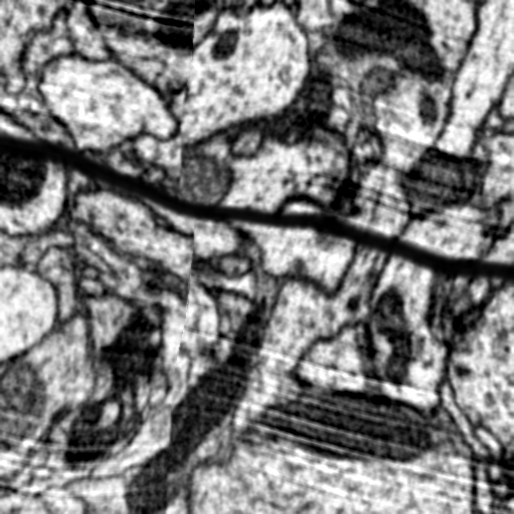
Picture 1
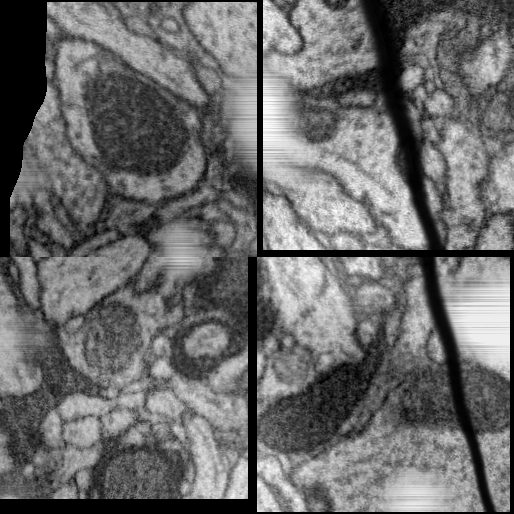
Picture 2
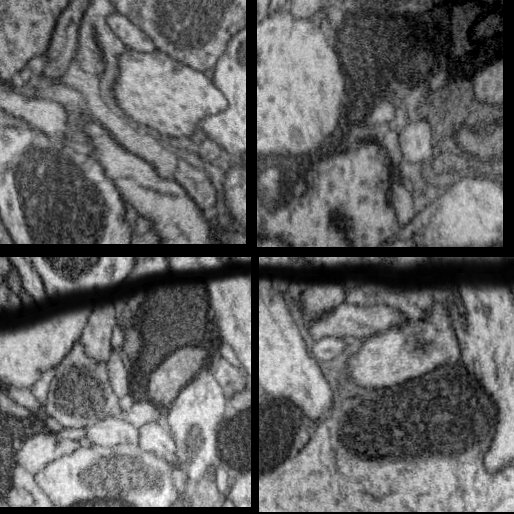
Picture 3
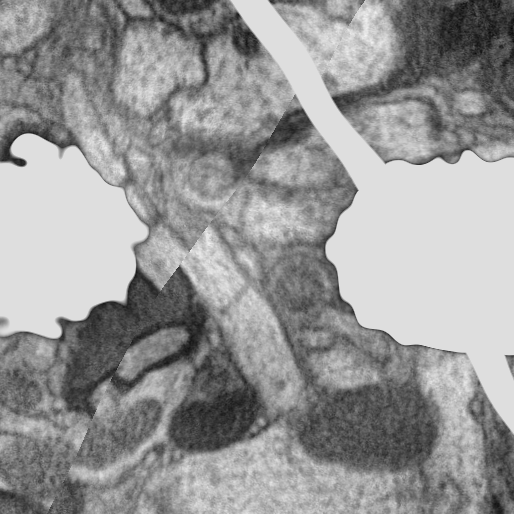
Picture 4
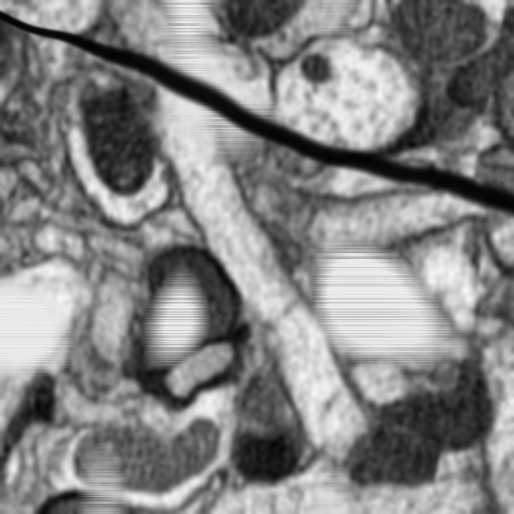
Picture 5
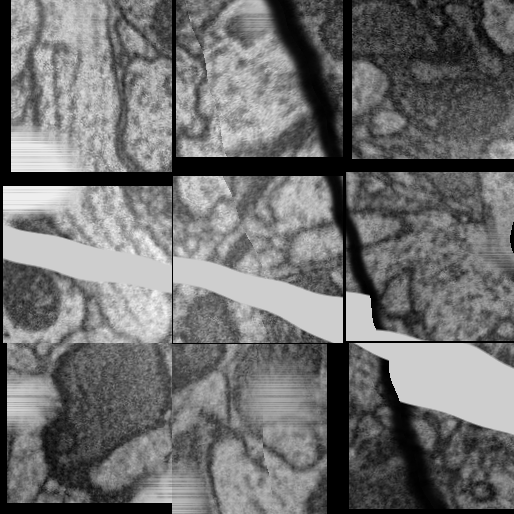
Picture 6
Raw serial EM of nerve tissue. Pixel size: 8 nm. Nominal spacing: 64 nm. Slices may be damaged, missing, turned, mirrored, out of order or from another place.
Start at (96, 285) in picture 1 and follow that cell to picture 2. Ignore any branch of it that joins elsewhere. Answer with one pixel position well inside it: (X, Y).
(198, 237)

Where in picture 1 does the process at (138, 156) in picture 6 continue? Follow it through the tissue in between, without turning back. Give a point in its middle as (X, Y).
(100, 102)

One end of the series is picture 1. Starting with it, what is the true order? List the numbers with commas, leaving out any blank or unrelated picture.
1, 2, 3, 4, 5, 6

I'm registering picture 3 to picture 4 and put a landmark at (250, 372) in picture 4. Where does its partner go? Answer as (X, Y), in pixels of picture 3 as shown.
(277, 387)

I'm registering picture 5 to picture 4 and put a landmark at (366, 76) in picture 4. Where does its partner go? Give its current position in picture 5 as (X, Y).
(374, 136)

